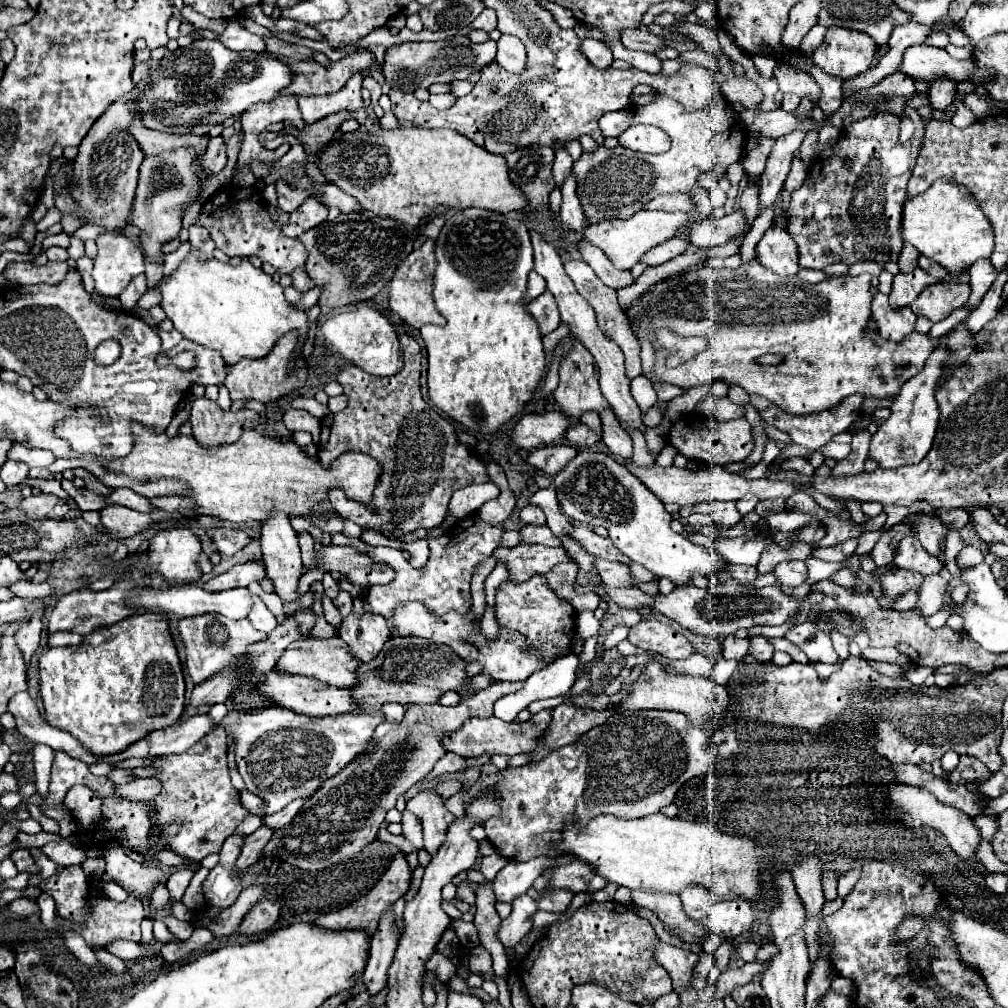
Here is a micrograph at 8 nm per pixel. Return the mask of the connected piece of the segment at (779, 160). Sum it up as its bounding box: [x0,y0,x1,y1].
[758,133,804,209]

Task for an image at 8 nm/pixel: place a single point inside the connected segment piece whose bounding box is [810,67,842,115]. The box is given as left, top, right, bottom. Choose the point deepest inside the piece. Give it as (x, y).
(831, 87)

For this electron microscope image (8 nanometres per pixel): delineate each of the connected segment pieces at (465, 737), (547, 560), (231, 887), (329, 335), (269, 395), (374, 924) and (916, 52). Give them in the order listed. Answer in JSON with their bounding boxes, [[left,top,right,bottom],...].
[[442,709,552,757],[494,545,572,583],[202,835,244,909],[322,307,404,375],[224,333,308,403],[316,851,410,935],[900,45,986,85]]

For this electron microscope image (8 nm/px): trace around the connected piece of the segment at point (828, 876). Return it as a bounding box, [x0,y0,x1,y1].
[822,871,838,901]

